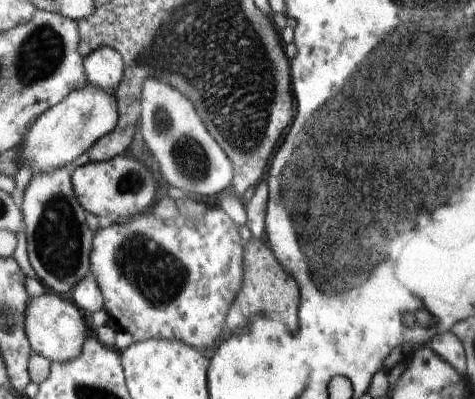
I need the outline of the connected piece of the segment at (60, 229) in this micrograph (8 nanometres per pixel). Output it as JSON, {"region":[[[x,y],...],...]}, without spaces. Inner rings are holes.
{"region":[[[64,166],[50,174],[39,174],[32,177],[24,192],[24,198],[19,204],[20,212],[24,217],[29,263],[43,285],[55,293],[69,293],[88,275],[90,270],[90,251],[94,231],[86,224],[87,213],[73,191],[70,175],[71,169]]]}

